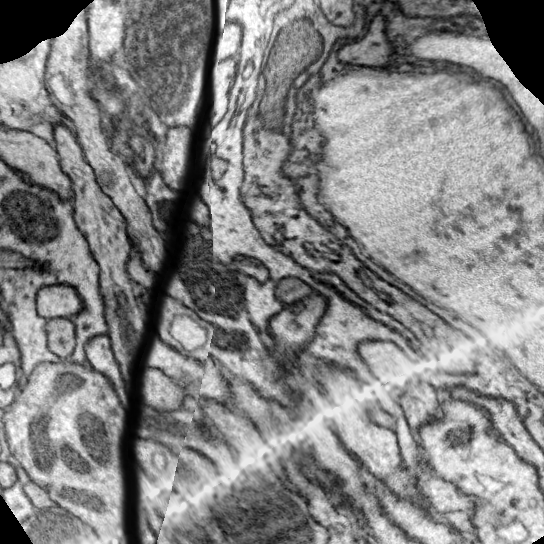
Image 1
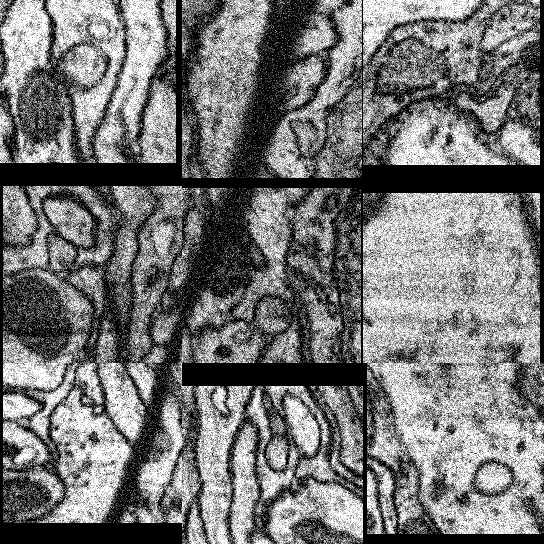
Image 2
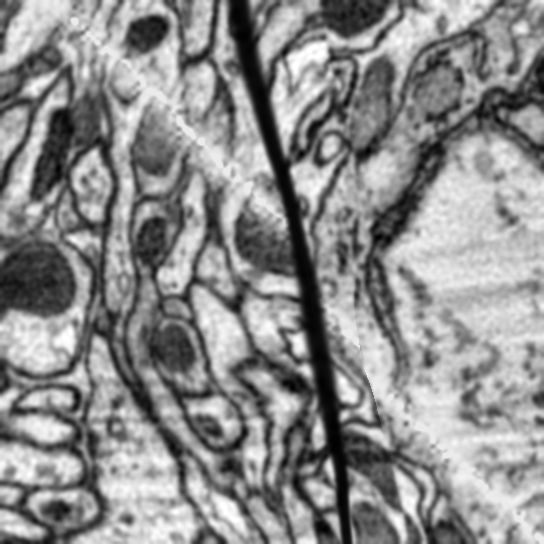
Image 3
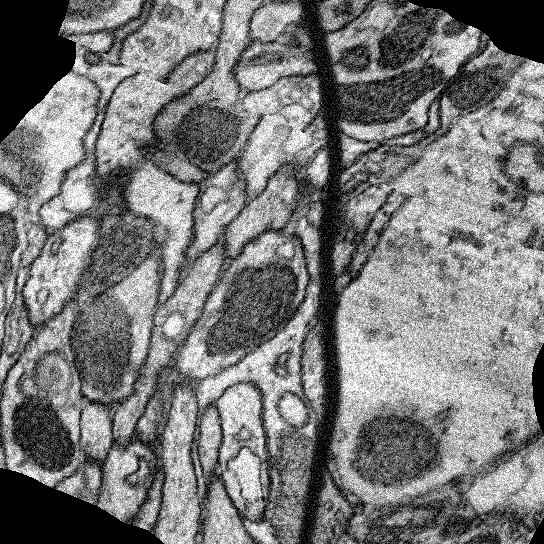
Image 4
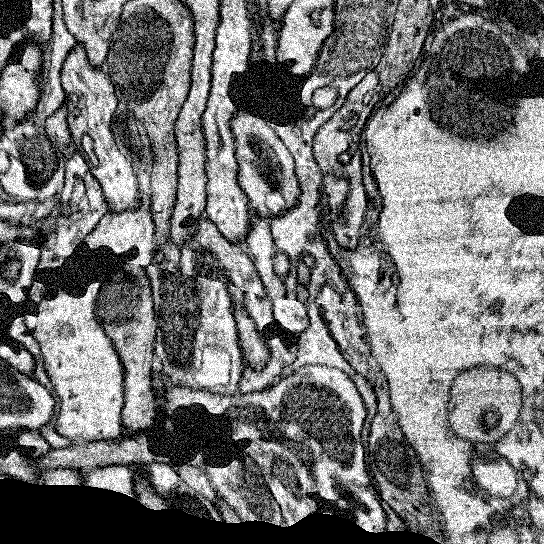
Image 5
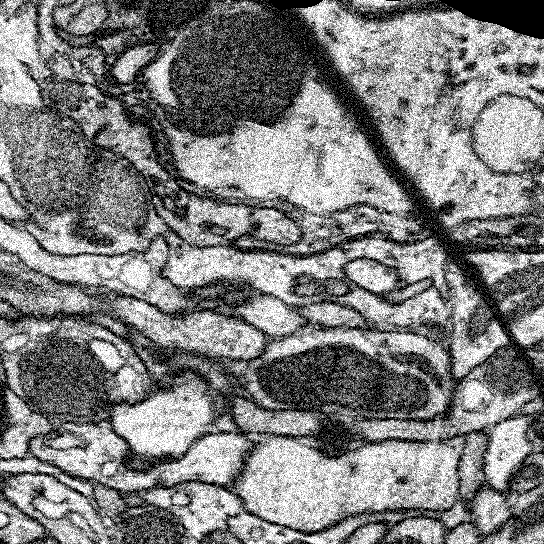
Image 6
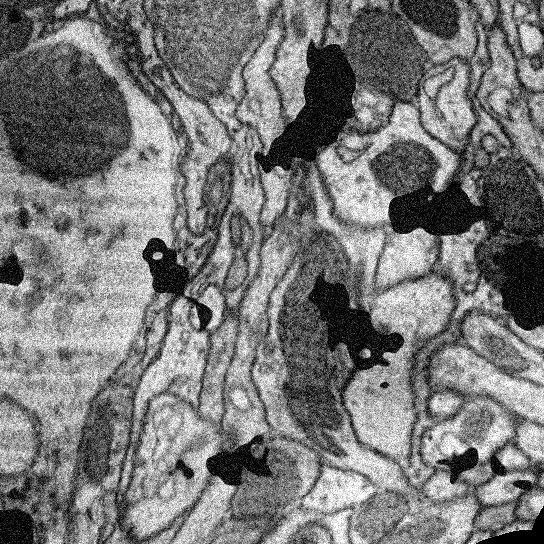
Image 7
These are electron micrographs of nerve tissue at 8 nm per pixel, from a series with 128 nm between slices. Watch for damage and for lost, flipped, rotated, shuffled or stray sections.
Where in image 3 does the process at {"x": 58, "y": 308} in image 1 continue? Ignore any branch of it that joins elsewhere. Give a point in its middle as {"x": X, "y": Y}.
{"x": 89, "y": 178}

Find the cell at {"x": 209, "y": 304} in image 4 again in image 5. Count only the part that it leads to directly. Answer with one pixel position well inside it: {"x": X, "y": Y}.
{"x": 262, "y": 161}

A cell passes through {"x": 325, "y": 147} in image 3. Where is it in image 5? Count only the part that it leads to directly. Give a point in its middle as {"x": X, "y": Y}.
{"x": 323, "y": 98}

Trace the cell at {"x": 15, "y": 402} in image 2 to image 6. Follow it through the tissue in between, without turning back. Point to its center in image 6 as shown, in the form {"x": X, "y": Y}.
{"x": 361, "y": 541}

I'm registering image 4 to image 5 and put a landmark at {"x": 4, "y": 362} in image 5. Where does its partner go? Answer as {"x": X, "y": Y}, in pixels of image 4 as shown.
{"x": 97, "y": 35}

